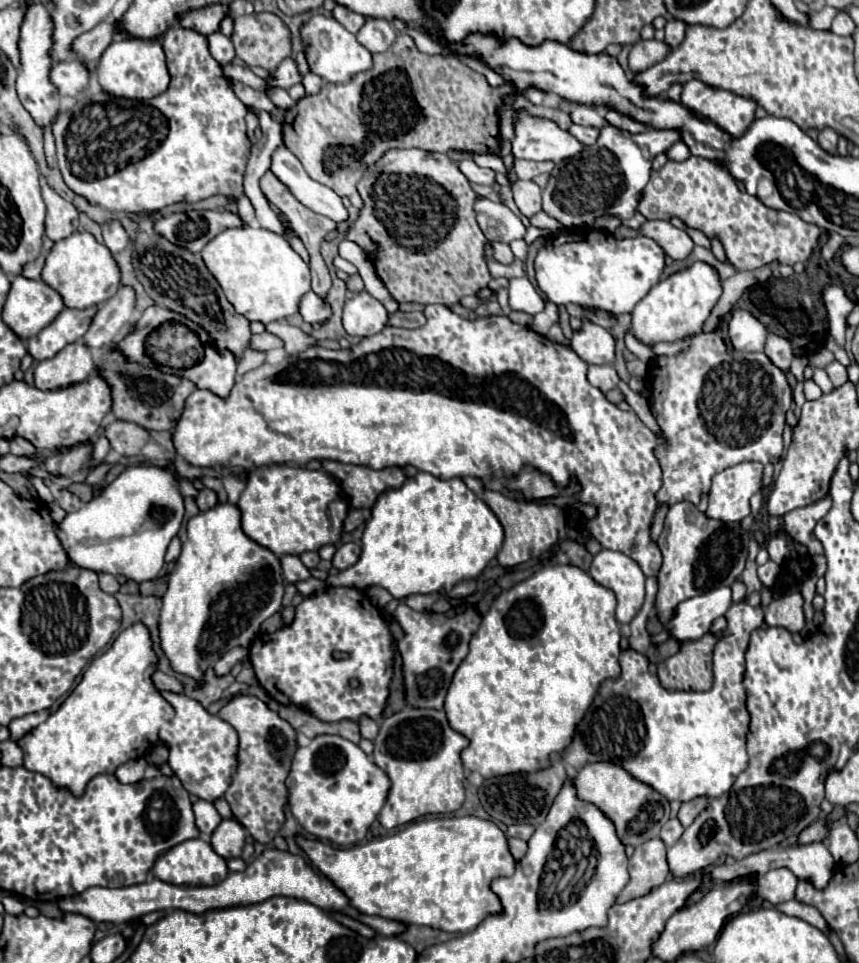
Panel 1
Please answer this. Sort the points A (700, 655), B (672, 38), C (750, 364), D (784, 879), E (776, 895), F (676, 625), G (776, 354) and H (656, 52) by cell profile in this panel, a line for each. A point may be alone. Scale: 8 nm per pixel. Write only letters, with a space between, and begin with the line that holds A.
A
B
C
D E
F
G
H

